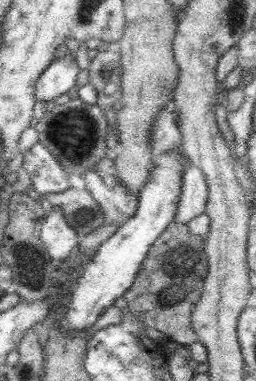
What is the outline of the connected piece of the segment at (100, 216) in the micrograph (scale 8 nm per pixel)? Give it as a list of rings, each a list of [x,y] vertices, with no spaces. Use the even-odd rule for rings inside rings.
[[[73,186],[65,192],[43,198],[52,204],[53,209],[59,207],[63,211],[65,220],[79,235],[91,233],[107,223],[99,203],[94,201],[91,193],[84,186],[81,188]]]

